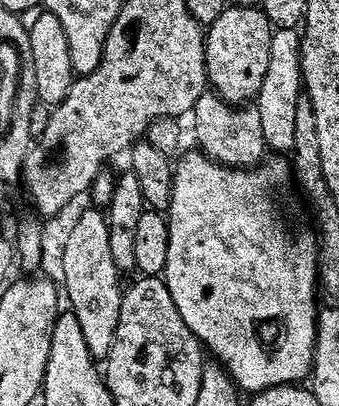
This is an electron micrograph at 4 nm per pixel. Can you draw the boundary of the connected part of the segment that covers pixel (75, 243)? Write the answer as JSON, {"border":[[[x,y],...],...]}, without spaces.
{"border":[[[100,209],[91,210],[82,212],[77,217],[76,224],[69,229],[68,236],[64,239],[64,252],[60,255],[60,271],[64,274],[64,287],[68,290],[67,306],[74,317],[78,317],[86,349],[90,349],[93,360],[104,361],[114,345],[118,329],[122,275],[116,270],[114,257],[110,257],[110,237],[105,212]]]}

